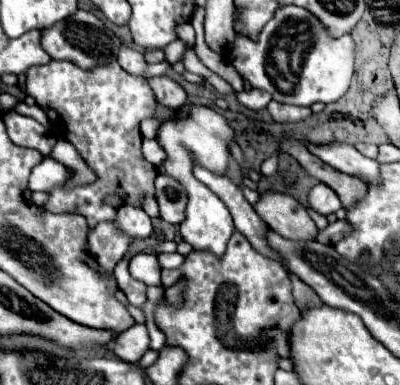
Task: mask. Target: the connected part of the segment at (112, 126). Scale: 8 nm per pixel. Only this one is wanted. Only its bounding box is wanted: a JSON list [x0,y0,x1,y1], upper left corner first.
[26,60,186,226]

